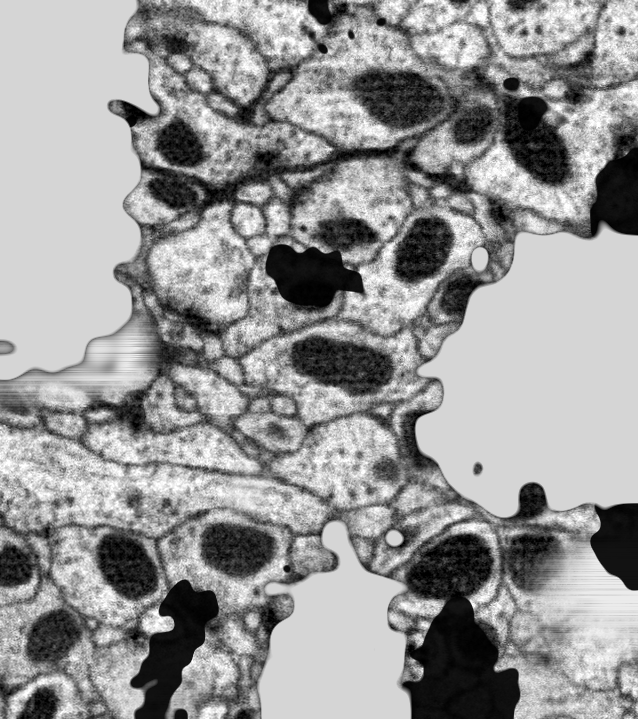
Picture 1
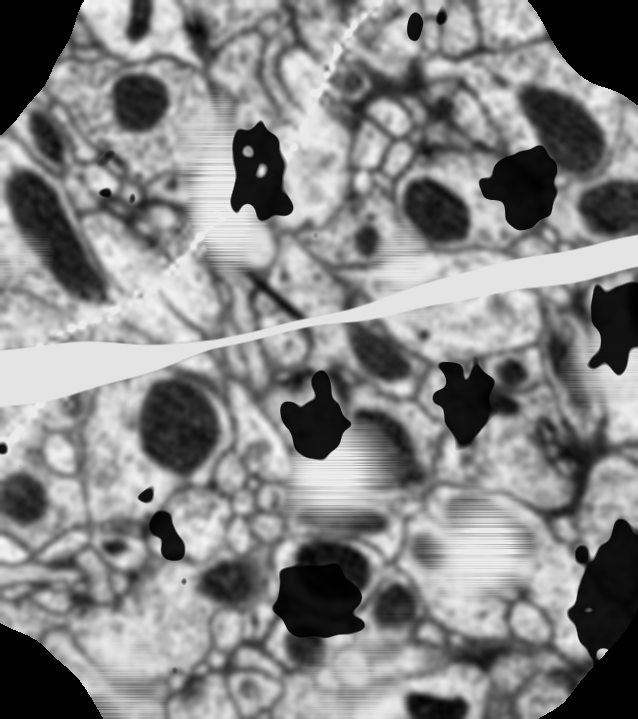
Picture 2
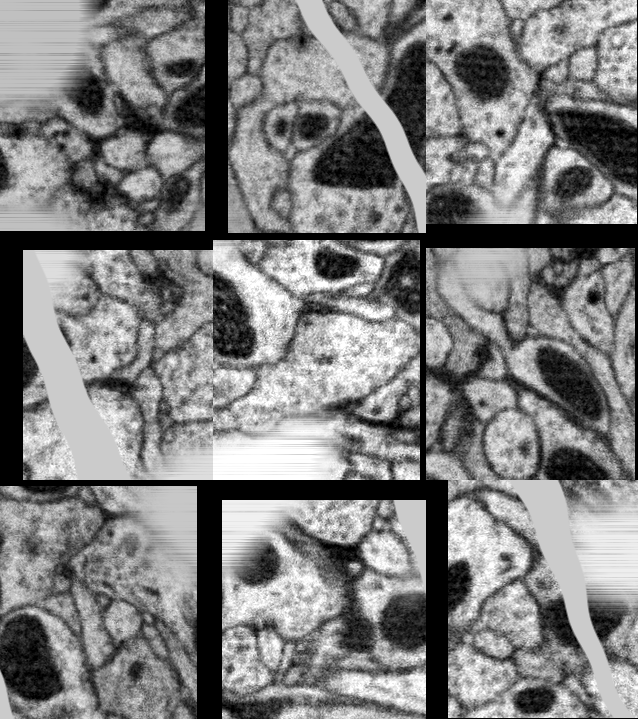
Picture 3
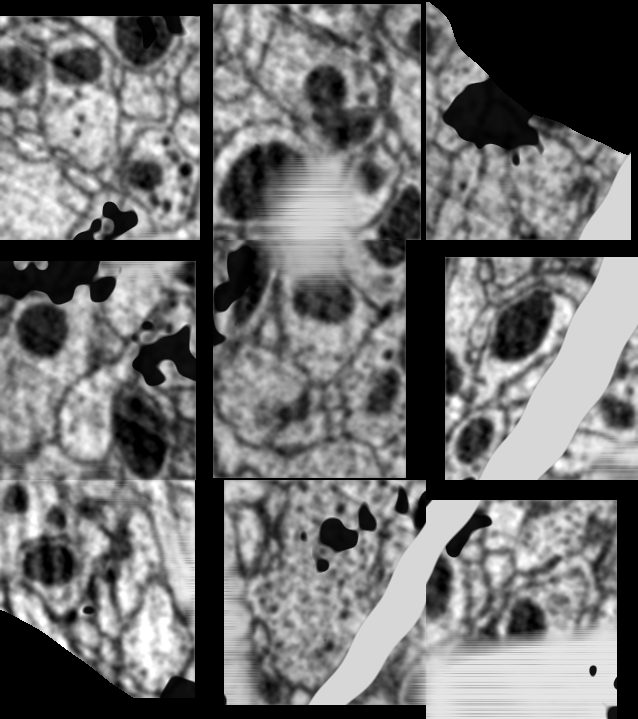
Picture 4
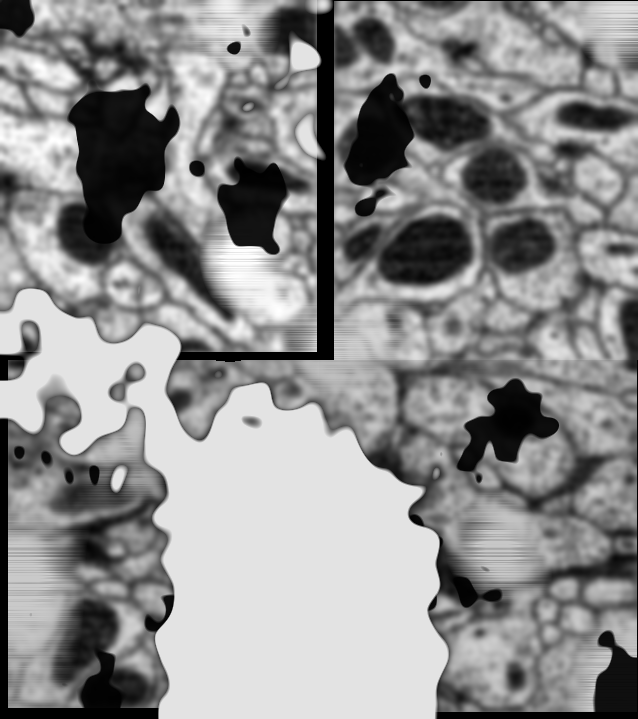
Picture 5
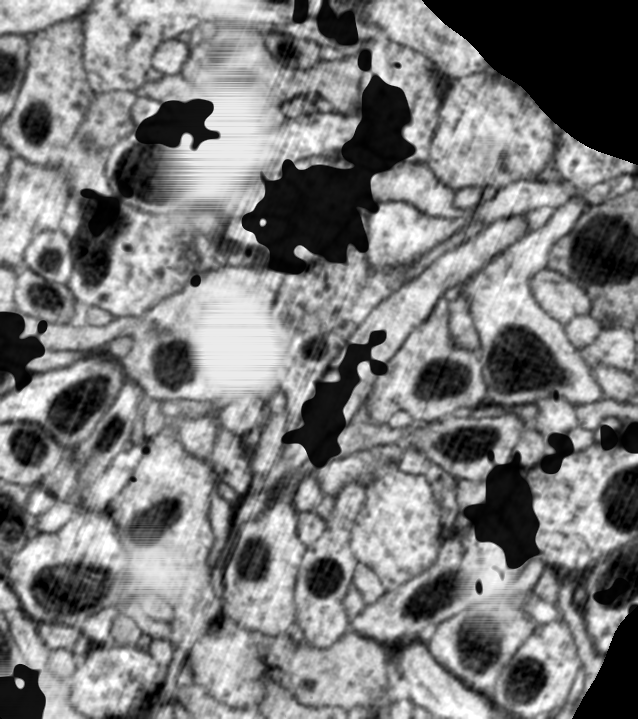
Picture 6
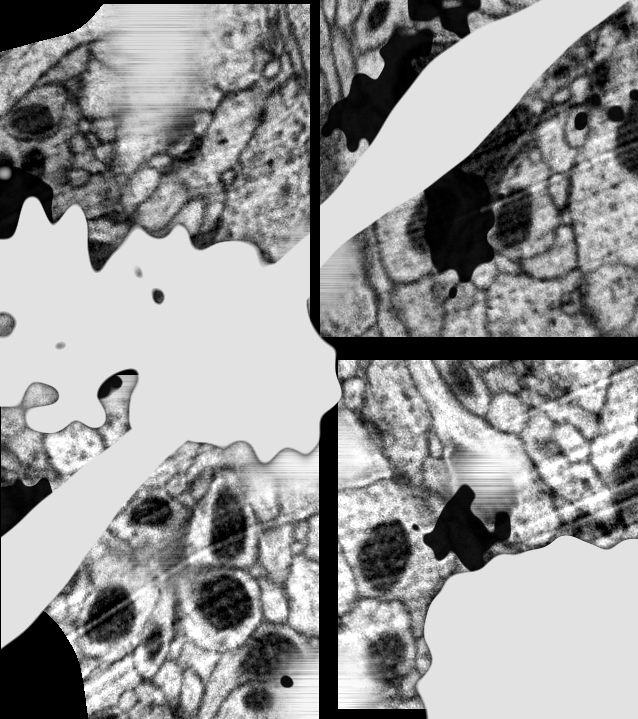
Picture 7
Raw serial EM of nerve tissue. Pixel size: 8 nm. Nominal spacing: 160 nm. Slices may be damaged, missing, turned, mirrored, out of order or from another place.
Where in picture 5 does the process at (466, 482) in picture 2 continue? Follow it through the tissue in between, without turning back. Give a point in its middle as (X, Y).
(505, 43)

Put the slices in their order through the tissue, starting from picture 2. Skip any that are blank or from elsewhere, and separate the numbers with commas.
2, 1, 5, 4, 7, 6, 3

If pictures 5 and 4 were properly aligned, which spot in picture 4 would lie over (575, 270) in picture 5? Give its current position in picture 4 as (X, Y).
(322, 50)

